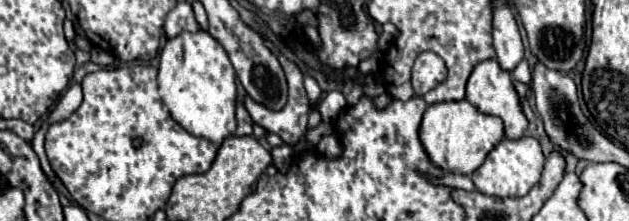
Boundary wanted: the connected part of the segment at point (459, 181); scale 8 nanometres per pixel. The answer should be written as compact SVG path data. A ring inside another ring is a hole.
M445 173L441 179L431 179L433 183L443 183L449 185L453 189L465 189L465 191L473 191L475 185L467 175L457 175L457 173Z

